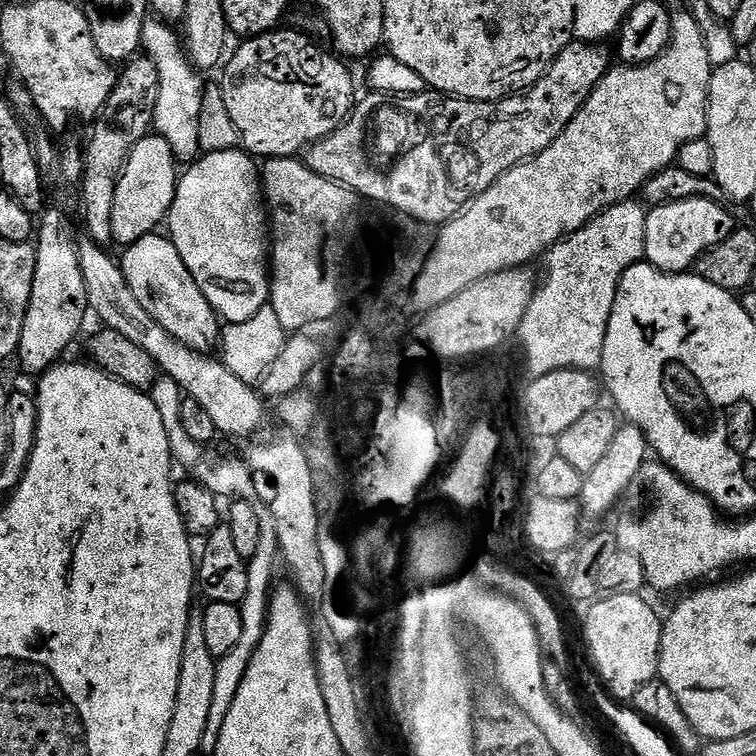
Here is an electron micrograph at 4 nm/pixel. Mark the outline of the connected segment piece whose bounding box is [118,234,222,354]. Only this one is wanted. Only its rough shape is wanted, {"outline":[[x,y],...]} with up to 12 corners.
{"outline":[[164,234],[127,245],[120,269],[146,314],[195,352],[222,324]]}

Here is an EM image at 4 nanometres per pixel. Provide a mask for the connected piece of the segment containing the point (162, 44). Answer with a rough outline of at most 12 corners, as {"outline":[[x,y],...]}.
{"outline":[[149,18],[142,52],[158,69],[155,135],[177,161],[201,155],[205,77],[171,23]]}

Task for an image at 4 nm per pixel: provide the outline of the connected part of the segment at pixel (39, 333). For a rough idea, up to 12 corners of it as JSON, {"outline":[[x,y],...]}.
{"outline":[[49,207],[34,236],[18,349],[28,372],[61,359],[89,315],[77,233]]}

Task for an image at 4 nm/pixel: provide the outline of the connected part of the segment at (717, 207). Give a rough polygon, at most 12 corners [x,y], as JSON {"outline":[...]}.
{"outline":[[713,200],[670,202],[646,218],[644,260],[687,273],[730,238]]}

